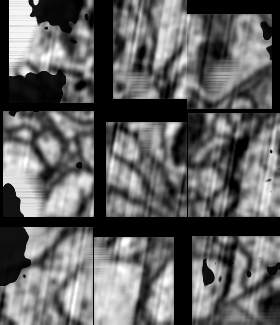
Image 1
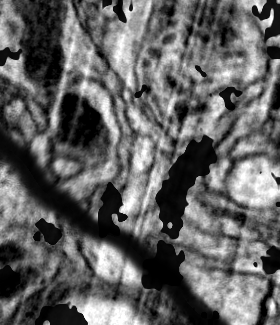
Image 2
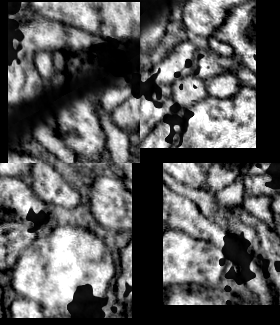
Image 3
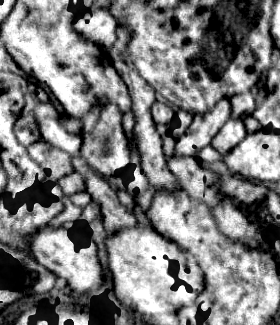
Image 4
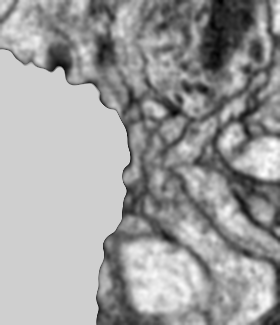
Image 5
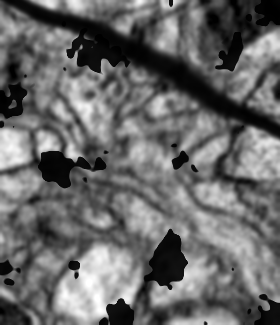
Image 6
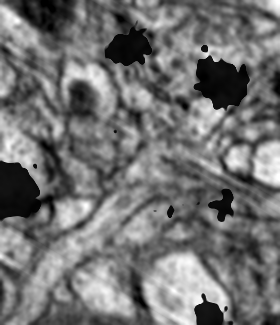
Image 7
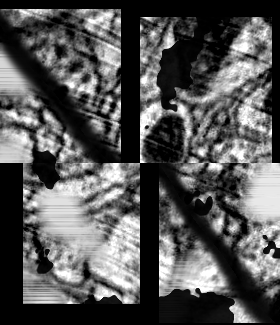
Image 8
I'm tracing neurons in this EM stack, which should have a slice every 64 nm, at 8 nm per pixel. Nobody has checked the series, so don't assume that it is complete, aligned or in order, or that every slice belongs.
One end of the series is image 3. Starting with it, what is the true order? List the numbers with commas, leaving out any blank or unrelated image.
3, 6, 7, 8, 2, 1, 5, 4

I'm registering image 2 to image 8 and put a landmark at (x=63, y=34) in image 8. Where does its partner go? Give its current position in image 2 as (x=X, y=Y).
(x=170, y=20)

